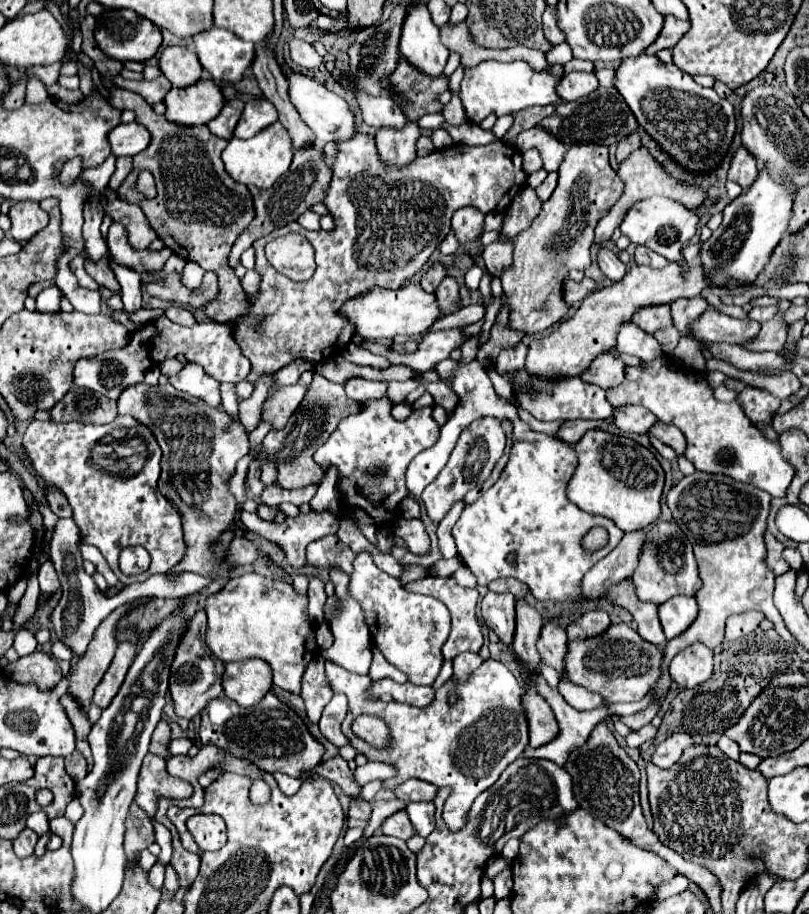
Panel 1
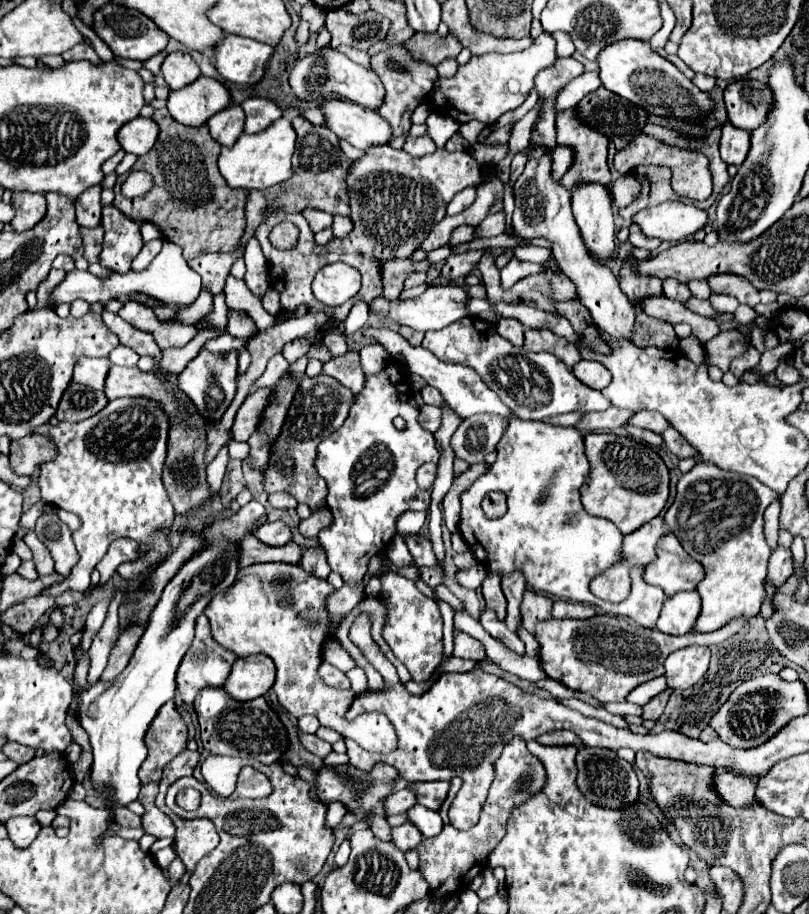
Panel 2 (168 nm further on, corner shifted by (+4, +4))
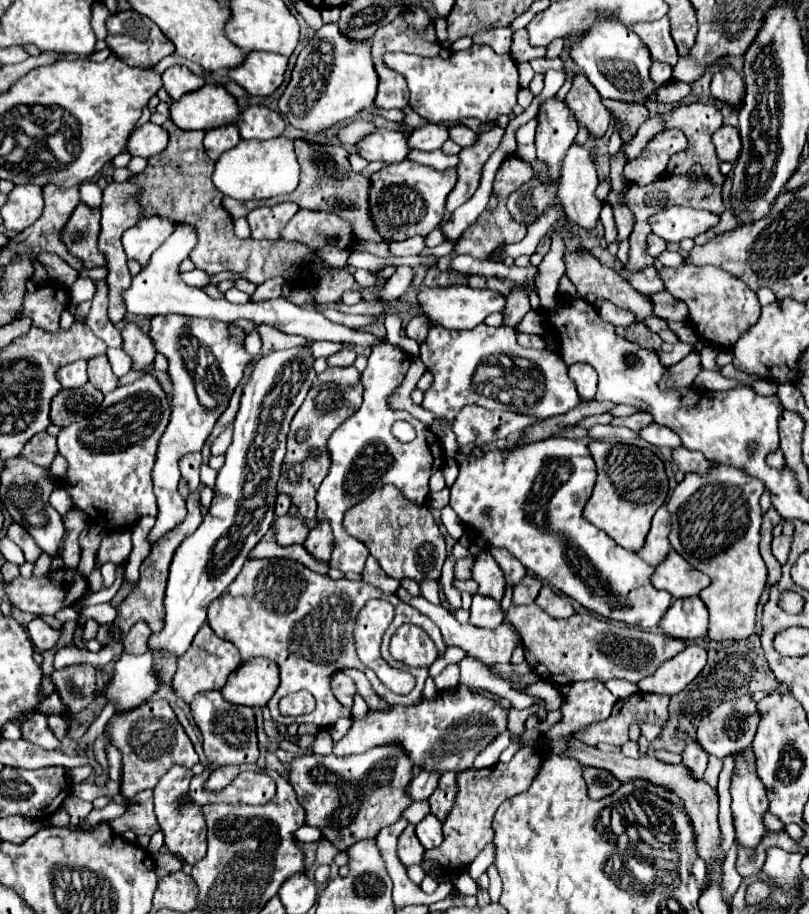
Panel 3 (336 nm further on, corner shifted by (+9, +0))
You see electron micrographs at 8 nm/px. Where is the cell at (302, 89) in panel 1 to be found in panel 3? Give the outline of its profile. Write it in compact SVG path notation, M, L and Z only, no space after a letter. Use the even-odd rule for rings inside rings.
M377 128L371 136L363 138L357 144L357 152L369 162L379 160L383 164L397 164L401 160L407 160L411 148L399 130Z

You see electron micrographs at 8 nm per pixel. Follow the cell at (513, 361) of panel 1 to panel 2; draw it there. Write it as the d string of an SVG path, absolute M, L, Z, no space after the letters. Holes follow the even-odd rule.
M502 318L496 324L496 332L500 332L500 336L504 336L508 342L512 342L514 346L522 346L524 340L524 326L522 322L518 322L516 318Z

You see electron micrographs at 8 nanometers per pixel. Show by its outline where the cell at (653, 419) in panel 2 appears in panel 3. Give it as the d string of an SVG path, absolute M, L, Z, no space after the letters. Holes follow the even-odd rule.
M651 424L651 426L645 426L639 436L643 440L647 440L649 444L653 446L663 446L663 448L681 448L683 442L679 440L679 436L675 436L675 432L671 432L669 428L665 426L659 426L659 424Z

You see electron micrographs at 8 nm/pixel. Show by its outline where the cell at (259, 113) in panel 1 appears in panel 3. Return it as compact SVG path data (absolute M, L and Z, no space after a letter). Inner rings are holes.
M247 106L237 120L237 128L243 140L269 140L283 134L285 120L265 106Z

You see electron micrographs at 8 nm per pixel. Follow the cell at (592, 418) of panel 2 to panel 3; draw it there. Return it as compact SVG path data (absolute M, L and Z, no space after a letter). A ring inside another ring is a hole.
M639 412L639 414L633 414L629 418L615 418L611 424L613 426L627 426L633 432L639 432L641 428L653 424L653 420L651 420L651 416L647 416L647 412Z

